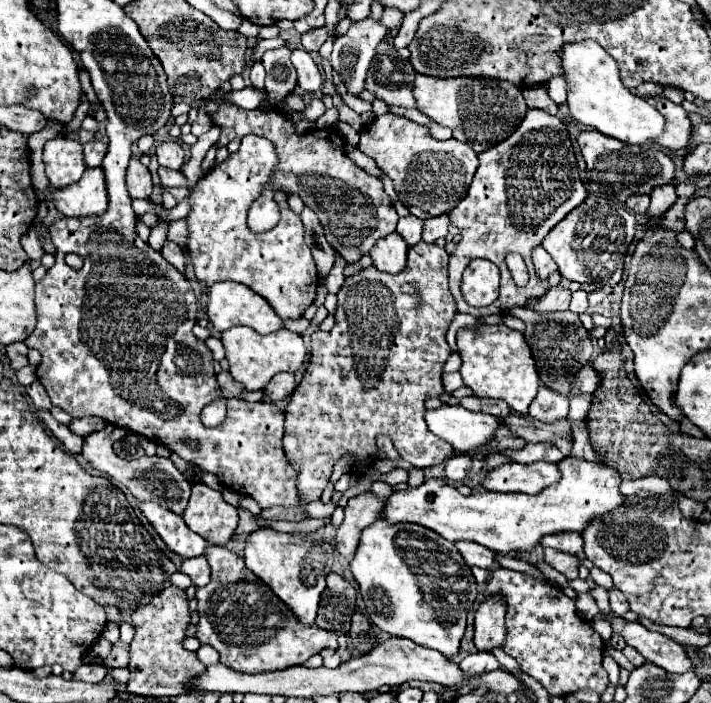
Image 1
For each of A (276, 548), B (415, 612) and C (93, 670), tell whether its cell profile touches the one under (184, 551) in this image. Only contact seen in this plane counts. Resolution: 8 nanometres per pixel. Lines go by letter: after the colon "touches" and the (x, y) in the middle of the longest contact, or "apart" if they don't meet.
A: apart
B: apart
C: apart

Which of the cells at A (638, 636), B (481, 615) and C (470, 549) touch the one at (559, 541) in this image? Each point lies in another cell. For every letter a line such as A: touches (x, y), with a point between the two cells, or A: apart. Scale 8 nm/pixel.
A: apart
B: apart
C: apart

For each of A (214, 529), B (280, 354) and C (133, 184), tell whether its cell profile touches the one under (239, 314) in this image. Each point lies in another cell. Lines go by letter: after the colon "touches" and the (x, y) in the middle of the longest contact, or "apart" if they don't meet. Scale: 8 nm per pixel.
A: apart
B: touches (252, 328)
C: apart

